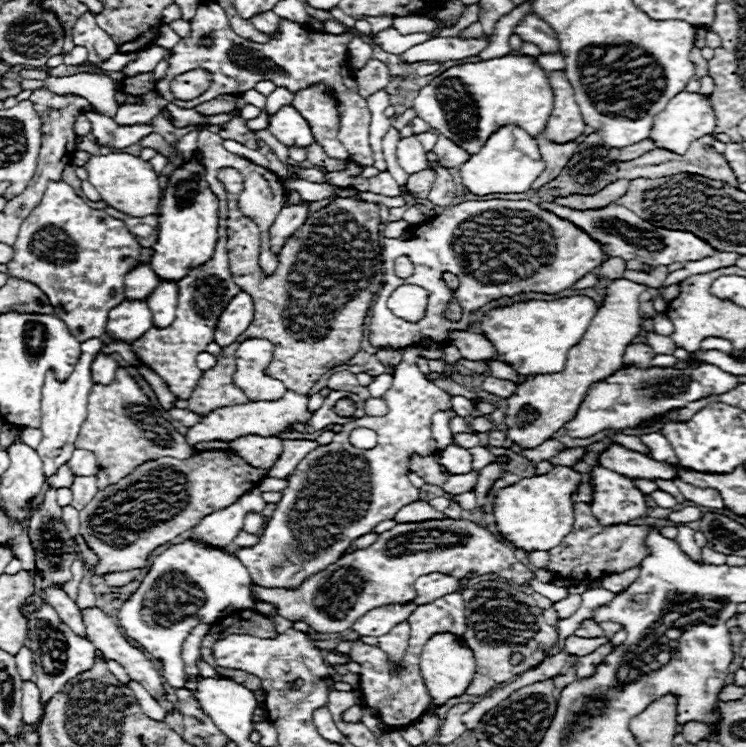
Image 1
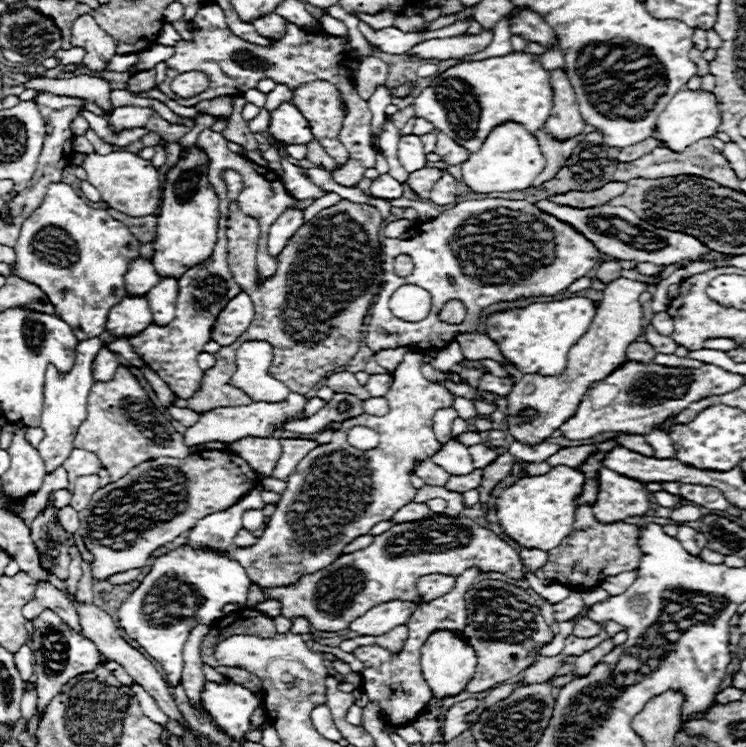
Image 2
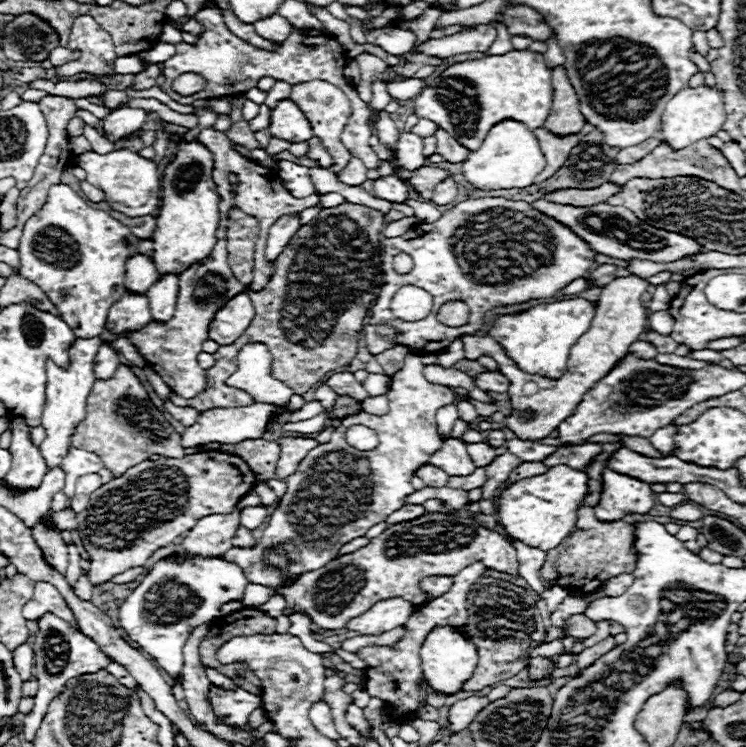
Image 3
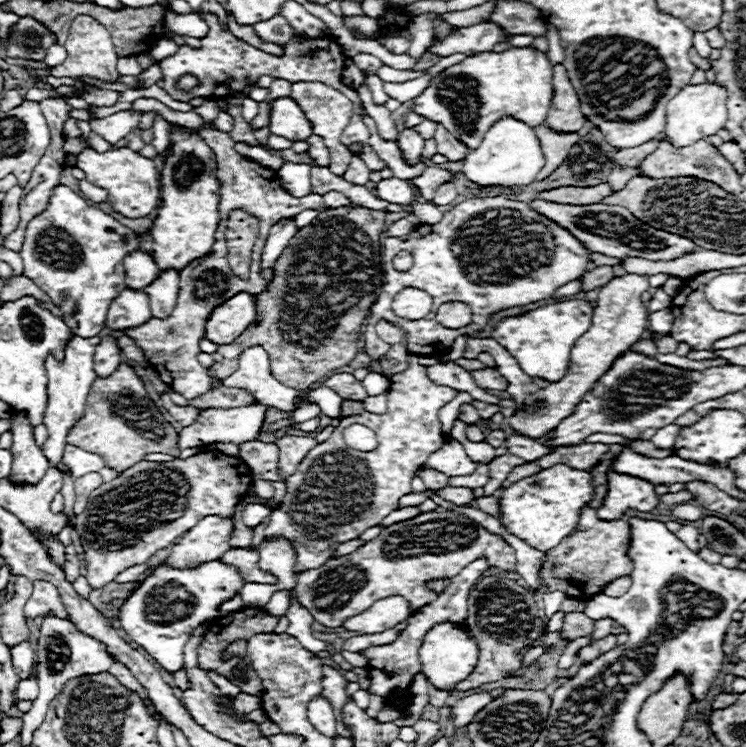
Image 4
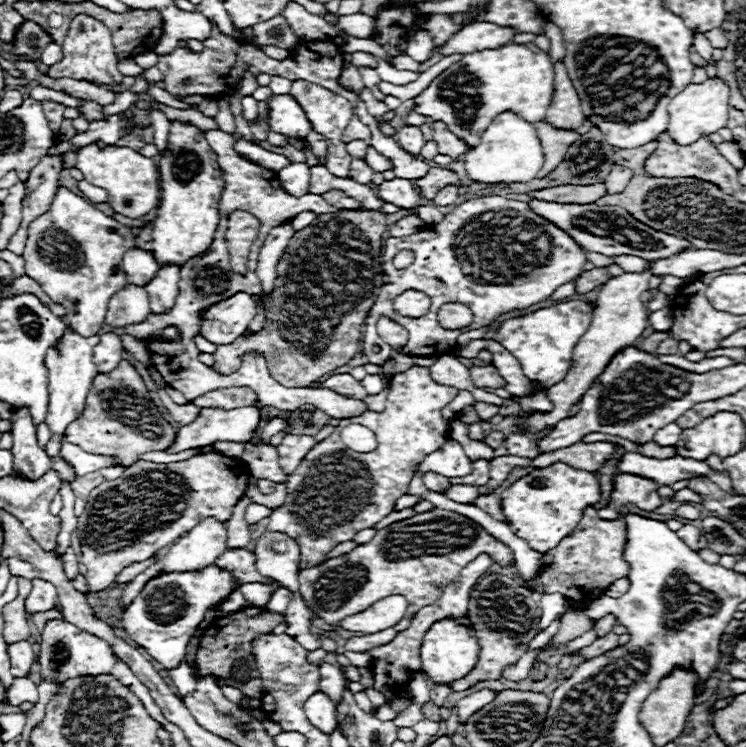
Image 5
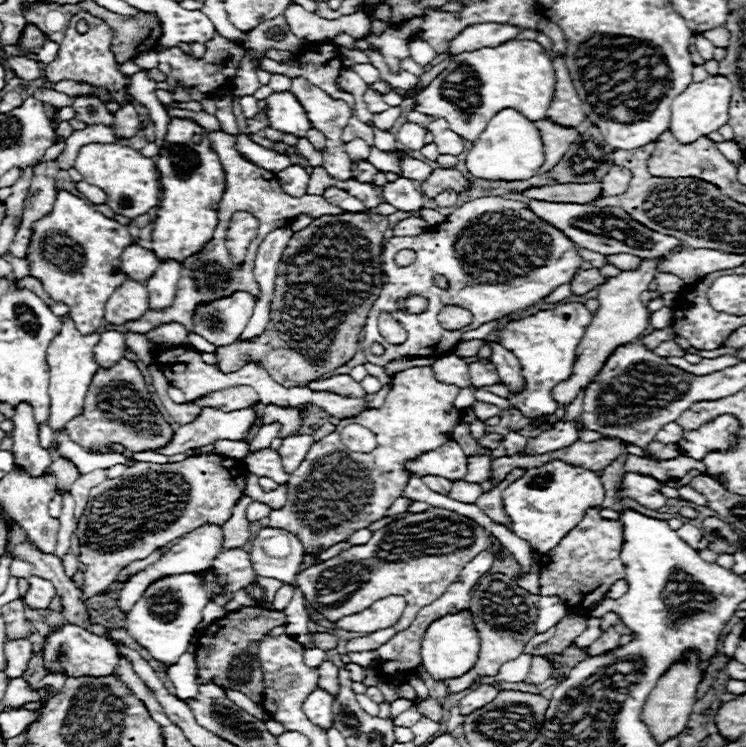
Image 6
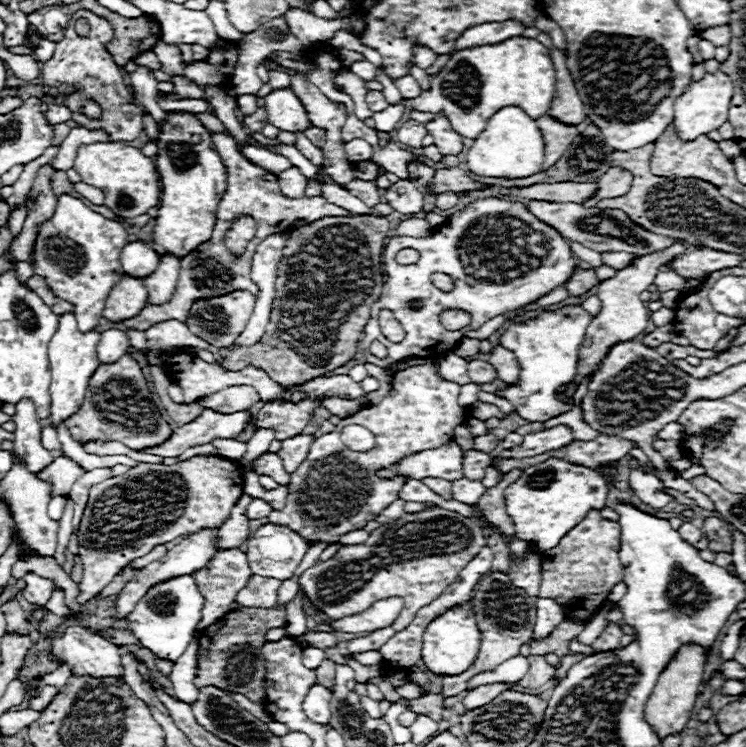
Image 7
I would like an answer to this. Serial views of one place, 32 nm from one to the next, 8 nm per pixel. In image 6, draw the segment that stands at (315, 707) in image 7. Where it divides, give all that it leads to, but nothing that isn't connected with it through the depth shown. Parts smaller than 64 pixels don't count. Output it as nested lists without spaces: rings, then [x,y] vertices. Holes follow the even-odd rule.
[[[316,688],[304,702],[304,712],[306,716],[310,718],[312,724],[324,728],[324,730],[330,730],[332,728],[332,696],[320,688]]]

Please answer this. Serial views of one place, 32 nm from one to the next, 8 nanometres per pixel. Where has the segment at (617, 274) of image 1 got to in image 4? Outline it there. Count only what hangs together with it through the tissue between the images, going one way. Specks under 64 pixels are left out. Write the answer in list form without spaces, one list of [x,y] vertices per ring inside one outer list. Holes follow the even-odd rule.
[[[598,266],[598,268],[594,268],[582,276],[582,290],[600,288],[600,286],[608,284],[612,278],[614,278],[612,266]]]

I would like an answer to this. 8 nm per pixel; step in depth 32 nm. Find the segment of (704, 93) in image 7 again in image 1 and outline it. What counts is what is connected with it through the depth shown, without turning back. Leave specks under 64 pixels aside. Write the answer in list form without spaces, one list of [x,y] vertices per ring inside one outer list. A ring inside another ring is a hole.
[[[680,92],[674,96],[662,112],[654,116],[654,124],[650,130],[650,140],[654,140],[656,148],[670,150],[674,154],[684,154],[690,144],[706,134],[712,134],[714,130],[714,110],[708,104],[708,98],[702,98],[700,94],[690,94],[690,92]]]

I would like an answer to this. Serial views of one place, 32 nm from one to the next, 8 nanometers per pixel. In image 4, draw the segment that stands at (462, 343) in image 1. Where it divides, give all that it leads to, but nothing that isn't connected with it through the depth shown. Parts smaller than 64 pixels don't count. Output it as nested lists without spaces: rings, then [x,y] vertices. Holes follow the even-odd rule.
[[[626,274],[610,280],[606,286],[600,288],[592,326],[584,336],[578,338],[570,352],[570,364],[566,376],[558,382],[542,382],[542,378],[530,378],[518,368],[518,362],[508,356],[508,352],[492,338],[468,338],[464,358],[476,359],[480,352],[488,352],[496,360],[496,368],[502,376],[508,380],[508,394],[516,404],[514,416],[510,416],[510,426],[516,434],[528,436],[528,438],[544,438],[548,432],[552,432],[564,418],[568,418],[582,396],[592,388],[592,384],[614,364],[616,358],[620,358],[634,342],[640,340],[640,334],[648,328],[648,312],[640,300],[642,292],[648,290],[648,276],[638,274]],[[538,400],[544,400],[546,406],[536,406]]]

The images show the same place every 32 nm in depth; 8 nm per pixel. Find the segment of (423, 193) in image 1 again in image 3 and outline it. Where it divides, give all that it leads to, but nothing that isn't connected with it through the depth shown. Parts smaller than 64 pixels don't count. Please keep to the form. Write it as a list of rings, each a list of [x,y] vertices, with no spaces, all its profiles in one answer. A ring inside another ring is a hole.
[[[424,166],[424,168],[420,168],[412,178],[408,178],[406,182],[408,182],[408,184],[410,184],[422,198],[430,200],[432,192],[434,192],[434,186],[436,186],[442,178],[446,178],[446,176],[448,176],[446,170]]]

